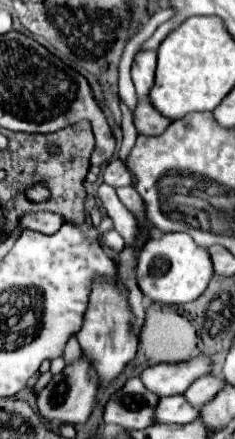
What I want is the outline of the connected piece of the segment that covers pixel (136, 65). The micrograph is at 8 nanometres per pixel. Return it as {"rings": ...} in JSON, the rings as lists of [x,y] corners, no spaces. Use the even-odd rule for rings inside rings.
{"rings":[[[139,52],[135,56],[135,62],[131,66],[131,76],[133,76],[133,84],[139,98],[147,98],[153,88],[155,62],[157,62],[155,52]]]}

